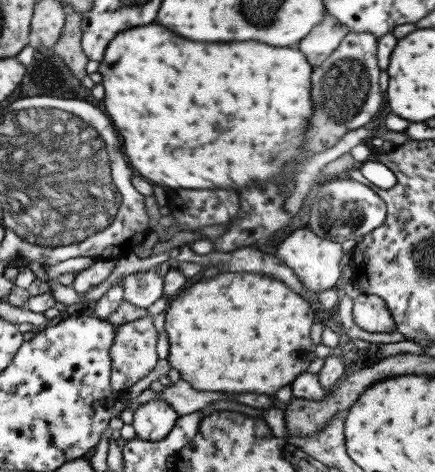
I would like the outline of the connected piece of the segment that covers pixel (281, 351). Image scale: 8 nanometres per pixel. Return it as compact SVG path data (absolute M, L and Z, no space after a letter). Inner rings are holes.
M249 272L217 274L181 290L181 294L167 305L164 331L169 338L169 350L166 359L169 367L179 372L181 380L191 384L195 390L253 392L269 396L281 386L289 385L316 359L309 338L309 329L316 315L312 303L277 280Z

